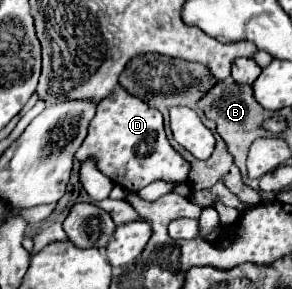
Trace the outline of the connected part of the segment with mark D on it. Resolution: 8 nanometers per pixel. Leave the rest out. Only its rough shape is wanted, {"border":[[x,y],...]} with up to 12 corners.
{"border":[[123,87],[97,103],[79,163],[131,193],[187,181],[161,113]]}

